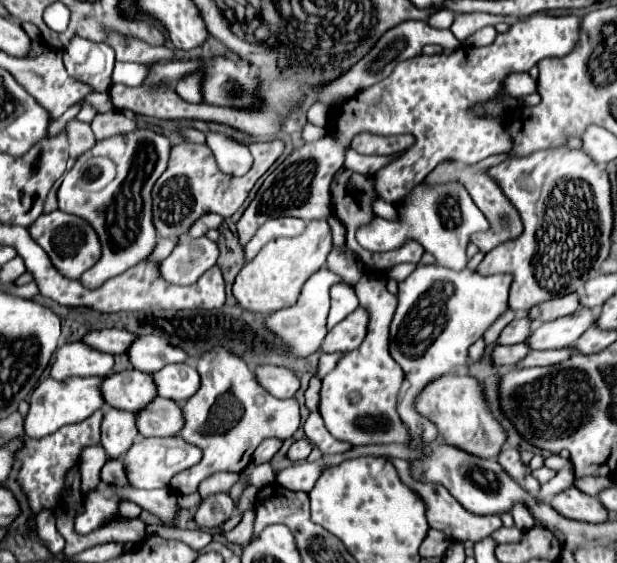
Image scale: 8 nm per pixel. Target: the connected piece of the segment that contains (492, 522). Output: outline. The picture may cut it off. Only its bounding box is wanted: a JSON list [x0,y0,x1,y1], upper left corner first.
[391,459,503,543]

